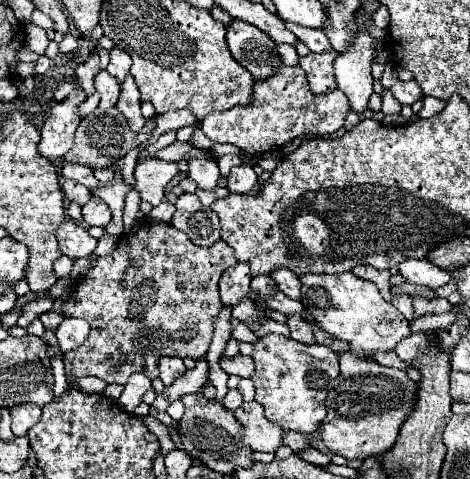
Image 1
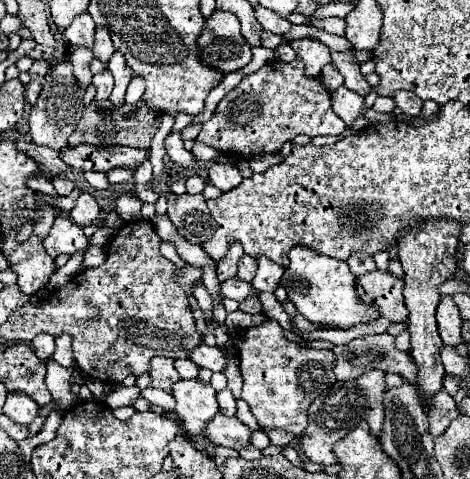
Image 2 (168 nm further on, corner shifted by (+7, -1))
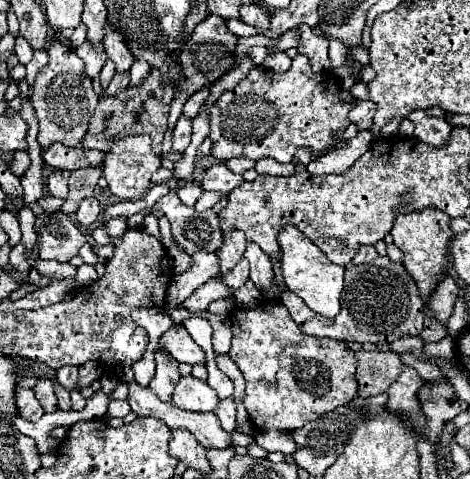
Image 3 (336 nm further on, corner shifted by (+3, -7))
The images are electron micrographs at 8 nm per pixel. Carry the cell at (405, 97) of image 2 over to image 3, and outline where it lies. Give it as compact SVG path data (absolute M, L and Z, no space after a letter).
M422 109L420 111L412 111L408 115L408 119L416 125L414 137L418 137L420 141L432 145L432 147L446 147L450 141L450 133L452 133L452 125L442 119L442 117L430 117L426 115Z

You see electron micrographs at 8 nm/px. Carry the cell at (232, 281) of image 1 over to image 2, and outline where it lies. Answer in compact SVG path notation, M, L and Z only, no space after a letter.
M232 245L232 247L228 249L226 257L224 257L224 259L220 259L220 261L216 263L218 283L224 283L224 281L228 281L228 279L236 277L236 273L238 273L238 261L240 261L240 257L242 257L242 255L244 255L242 245Z

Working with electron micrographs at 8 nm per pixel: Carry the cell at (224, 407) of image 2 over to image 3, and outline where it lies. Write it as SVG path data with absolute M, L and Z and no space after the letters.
M222 399L216 405L214 413L218 415L222 429L228 431L228 433L232 433L234 431L234 425L236 425L236 403L232 399Z

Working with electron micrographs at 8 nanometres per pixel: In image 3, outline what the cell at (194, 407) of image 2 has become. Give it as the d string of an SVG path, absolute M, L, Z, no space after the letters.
M194 375L180 377L172 395L172 403L186 411L212 411L218 401L220 399L216 391L208 387L206 381L196 379Z

